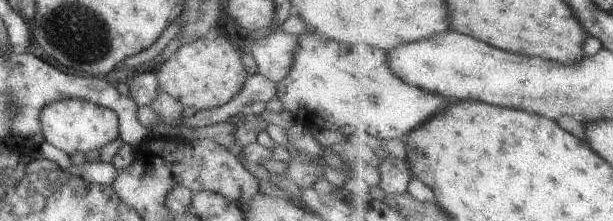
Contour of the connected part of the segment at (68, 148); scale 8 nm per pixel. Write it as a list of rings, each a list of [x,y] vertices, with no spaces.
[[[68,97],[45,105],[39,111],[39,123],[45,141],[58,147],[69,156],[76,152],[88,153],[93,149],[100,150],[120,135],[119,117],[113,109],[80,98]]]

